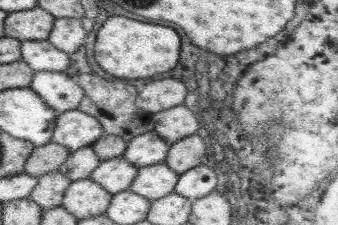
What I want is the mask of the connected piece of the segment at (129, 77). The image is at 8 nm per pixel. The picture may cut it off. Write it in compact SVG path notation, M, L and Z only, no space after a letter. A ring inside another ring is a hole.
M111 16L97 32L94 56L97 64L109 74L129 82L149 78L175 68L179 62L179 36L173 28L137 22L125 16Z

